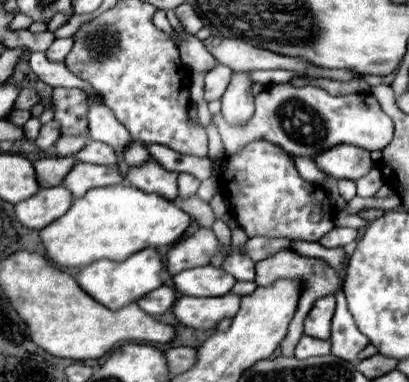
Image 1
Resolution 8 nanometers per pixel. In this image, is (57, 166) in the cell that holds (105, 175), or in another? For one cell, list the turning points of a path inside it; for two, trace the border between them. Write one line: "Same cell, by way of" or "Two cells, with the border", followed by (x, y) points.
Two cells, with the border (62, 185), (64, 179), (68, 176), (68, 173), (75, 167), (77, 161)

